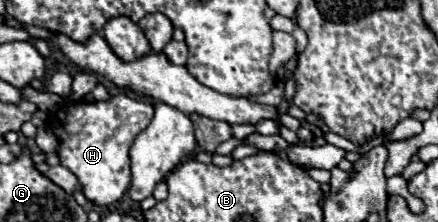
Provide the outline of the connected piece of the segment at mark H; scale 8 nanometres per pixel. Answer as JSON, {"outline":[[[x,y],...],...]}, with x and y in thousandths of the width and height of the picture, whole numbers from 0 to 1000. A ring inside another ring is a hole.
{"outline":[[[260,423],[228,459],[169,459],[132,495],[114,532],[114,568],[137,631],[132,694],[142,739],[183,802],[192,883],[224,919],[269,910],[297,838],[297,703],[292,676],[306,622],[342,559],[352,523],[347,468],[292,441],[288,423]]]}

